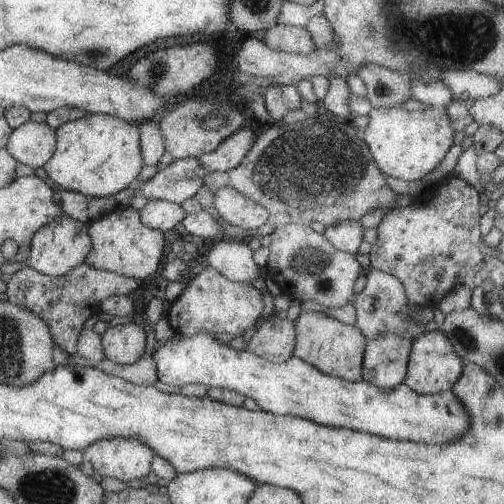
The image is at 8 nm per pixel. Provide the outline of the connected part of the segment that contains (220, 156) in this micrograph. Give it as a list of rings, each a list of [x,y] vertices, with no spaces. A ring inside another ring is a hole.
[[[248,127],[239,128],[226,136],[214,151],[201,153],[197,160],[208,170],[225,171],[234,169],[248,154],[256,139],[255,133]]]

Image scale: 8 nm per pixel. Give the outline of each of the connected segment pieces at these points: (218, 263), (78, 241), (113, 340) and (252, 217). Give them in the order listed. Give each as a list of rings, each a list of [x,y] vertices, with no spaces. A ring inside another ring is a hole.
[[[216,240],[207,252],[207,264],[230,281],[251,283],[254,278],[260,278],[257,265],[253,262],[253,253],[248,244]]]
[[[61,213],[33,233],[28,242],[26,266],[41,274],[58,277],[68,274],[74,266],[83,263],[91,247],[88,225]]]
[[[133,322],[109,326],[100,336],[104,358],[128,365],[134,363],[145,350],[145,331]]]
[[[231,187],[218,188],[213,193],[213,208],[227,223],[240,229],[256,229],[266,223],[268,212]]]

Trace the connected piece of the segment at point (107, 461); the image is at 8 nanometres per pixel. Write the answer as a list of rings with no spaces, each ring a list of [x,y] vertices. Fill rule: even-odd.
[[[121,437],[103,439],[82,450],[82,460],[87,460],[97,474],[125,483],[137,478],[143,480],[149,474],[153,455],[138,440]]]

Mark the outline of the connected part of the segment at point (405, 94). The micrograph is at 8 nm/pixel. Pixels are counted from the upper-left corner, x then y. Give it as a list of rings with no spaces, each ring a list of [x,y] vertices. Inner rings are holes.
[[[365,63],[356,70],[363,81],[366,97],[373,109],[397,107],[410,98],[411,78],[375,63]]]

